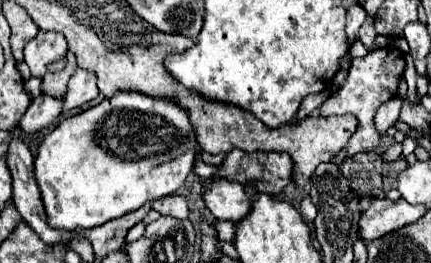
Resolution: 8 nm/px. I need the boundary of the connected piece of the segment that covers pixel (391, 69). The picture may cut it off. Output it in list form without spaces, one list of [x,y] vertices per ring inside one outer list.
[[[396,48],[370,50],[364,58],[356,58],[352,62],[344,86],[322,104],[320,112],[324,116],[330,116],[330,114],[354,114],[358,118],[358,122],[360,122],[356,134],[350,140],[350,144],[334,158],[336,164],[340,164],[348,154],[368,152],[368,150],[374,150],[380,144],[382,136],[376,132],[374,114],[384,102],[388,102],[390,98],[396,96],[398,82],[400,82],[400,76],[404,74],[404,68],[406,68],[406,62],[404,62],[404,54],[400,54],[400,50],[396,50]]]

